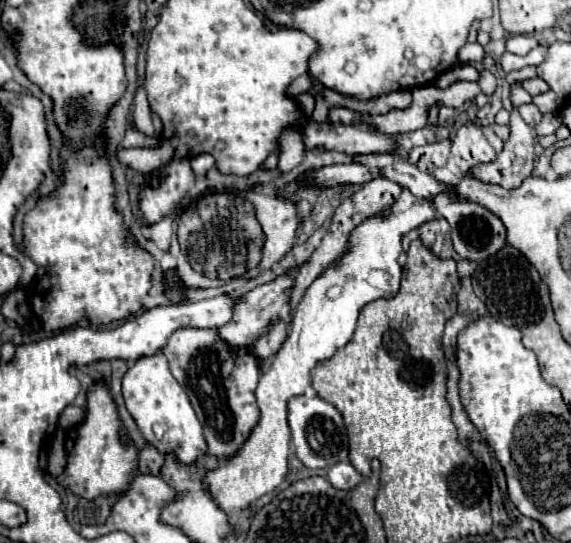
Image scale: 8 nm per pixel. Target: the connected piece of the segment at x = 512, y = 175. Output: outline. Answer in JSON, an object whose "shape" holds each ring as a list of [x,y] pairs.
{"shape":[[[517,109],[511,113],[509,129],[511,135],[505,143],[503,153],[497,155],[495,163],[475,167],[475,171],[471,171],[473,177],[485,183],[499,183],[503,187],[519,187],[519,183],[531,175],[535,157],[535,131],[521,119]]]}

